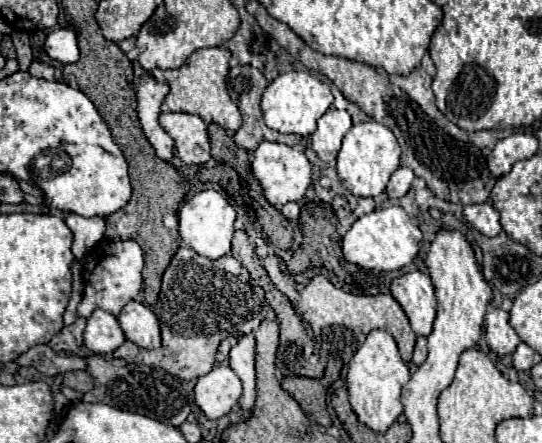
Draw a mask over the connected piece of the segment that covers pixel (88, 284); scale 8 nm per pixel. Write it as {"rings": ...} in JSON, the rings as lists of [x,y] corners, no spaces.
{"rings":[[[102,241],[84,259],[84,297],[78,305],[78,315],[90,317],[94,309],[102,309],[118,317],[122,307],[132,301],[142,289],[142,249],[136,241]]]}

